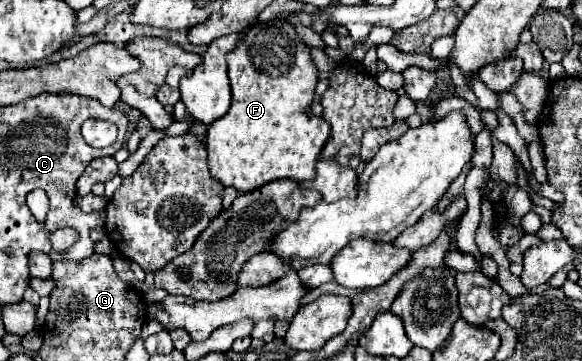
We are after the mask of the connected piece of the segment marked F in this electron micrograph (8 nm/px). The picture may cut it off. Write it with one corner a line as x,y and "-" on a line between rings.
278,18
254,24
226,60
232,106
226,116
208,126
210,174
238,192
250,192
280,178
296,182
314,178
314,166
330,134
330,124
308,110
318,68
296,26

